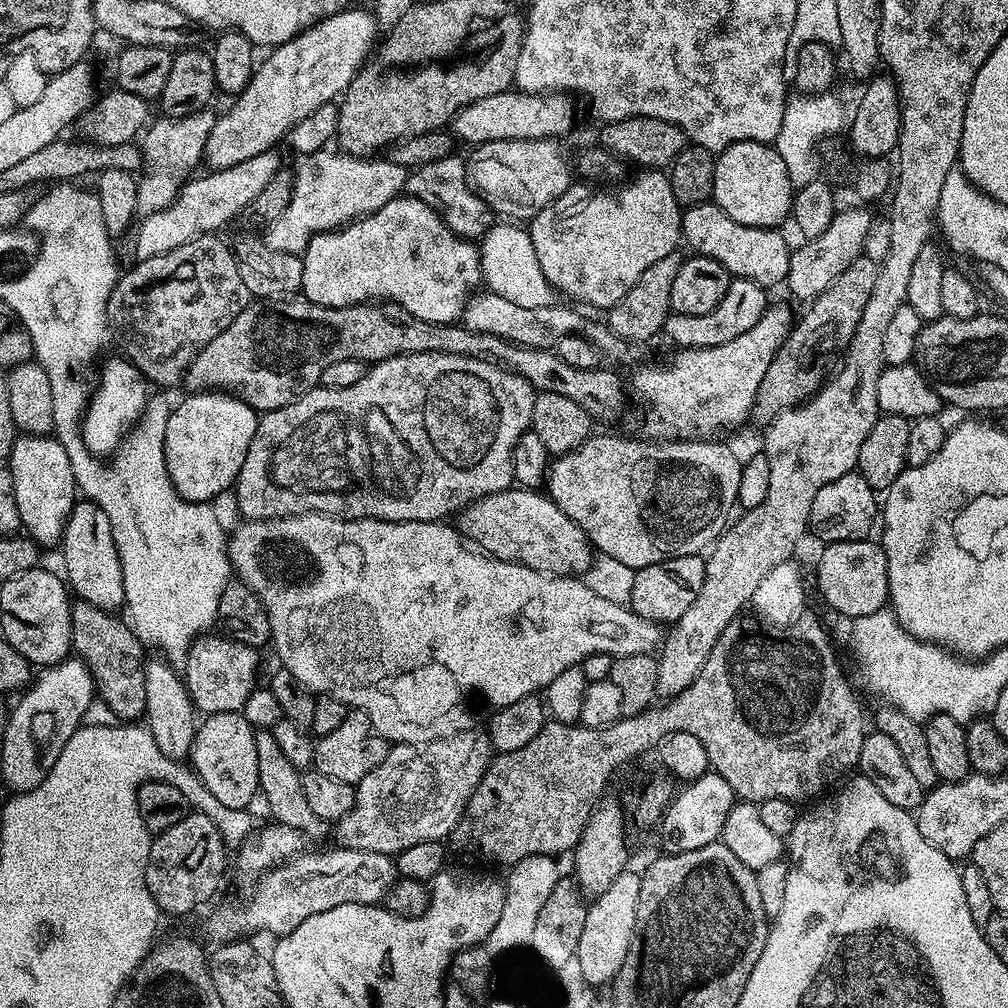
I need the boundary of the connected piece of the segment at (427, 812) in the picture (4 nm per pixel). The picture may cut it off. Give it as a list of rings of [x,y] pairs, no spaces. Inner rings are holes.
[[[450,740],[436,741],[432,746],[391,745],[386,758],[355,785],[354,806],[335,825],[335,843],[342,848],[395,856],[415,843],[449,837],[464,816],[465,806],[475,790],[470,780],[476,778],[460,776],[464,770],[458,758],[460,754],[452,750]]]

